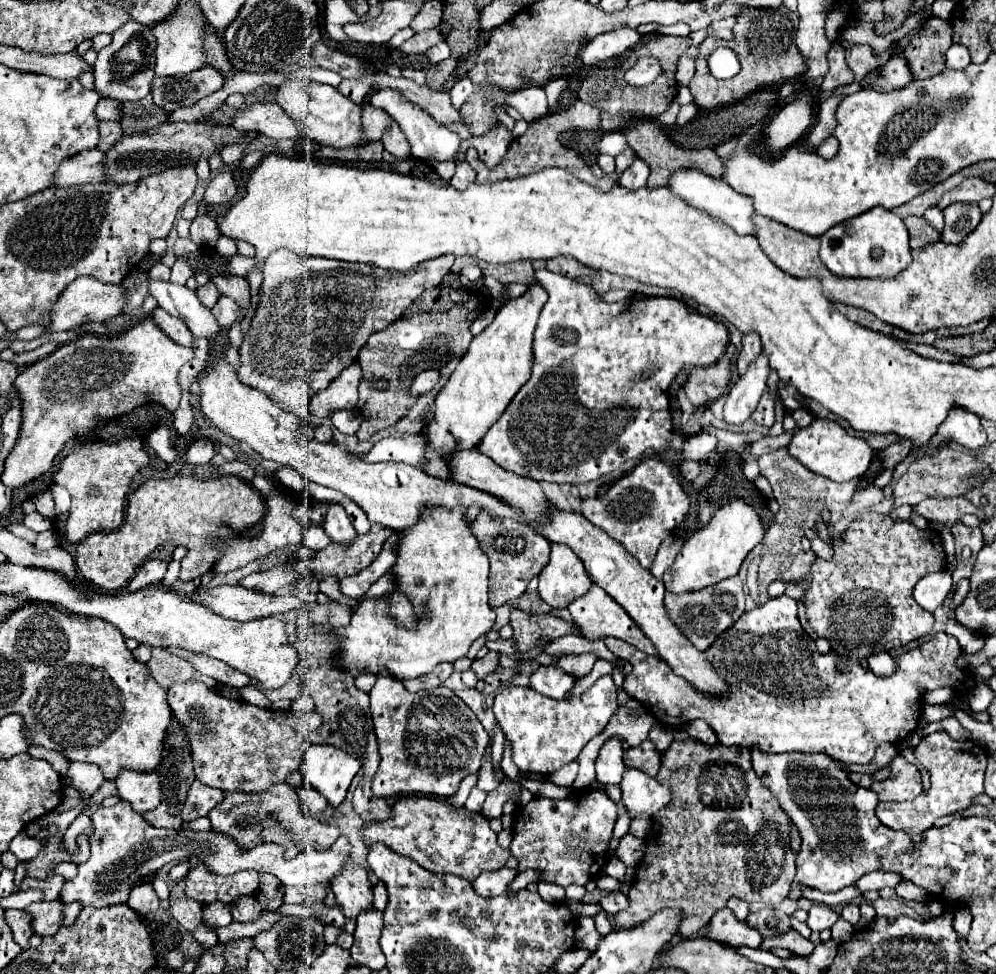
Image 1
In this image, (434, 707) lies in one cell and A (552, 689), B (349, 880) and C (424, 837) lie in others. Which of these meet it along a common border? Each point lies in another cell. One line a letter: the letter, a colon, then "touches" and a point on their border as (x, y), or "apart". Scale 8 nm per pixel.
A: apart
B: apart
C: touches (412, 794)

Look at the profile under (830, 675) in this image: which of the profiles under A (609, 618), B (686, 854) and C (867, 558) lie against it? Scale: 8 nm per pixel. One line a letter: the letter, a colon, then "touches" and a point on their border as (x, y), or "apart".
A: touches (629, 644)
B: touches (734, 746)
C: touches (844, 670)

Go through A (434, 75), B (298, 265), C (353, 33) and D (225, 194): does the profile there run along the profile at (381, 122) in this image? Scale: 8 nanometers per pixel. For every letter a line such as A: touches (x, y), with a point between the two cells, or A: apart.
A: apart
B: apart
C: apart
D: apart

